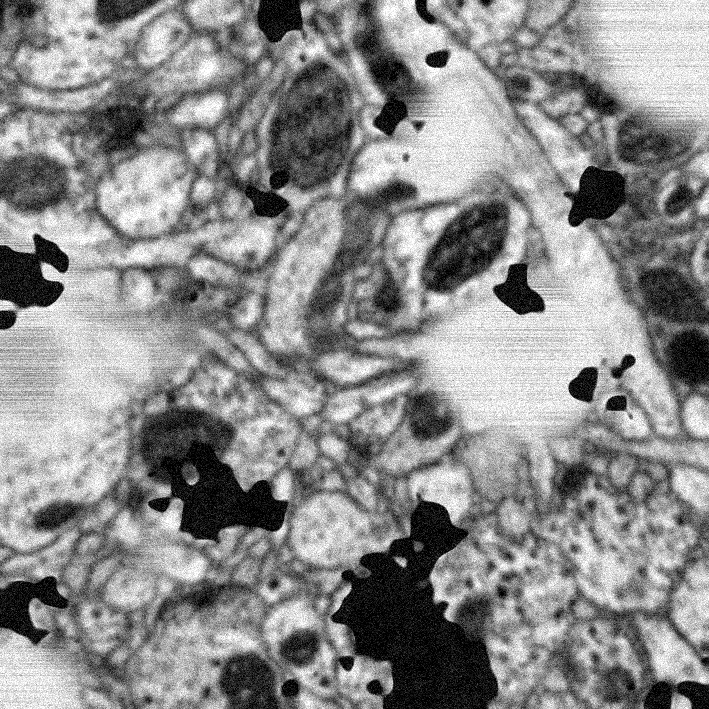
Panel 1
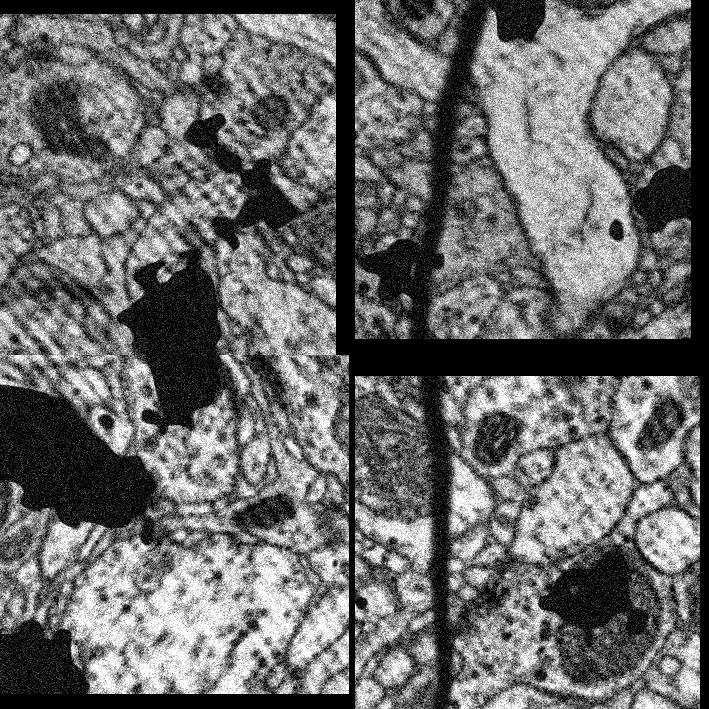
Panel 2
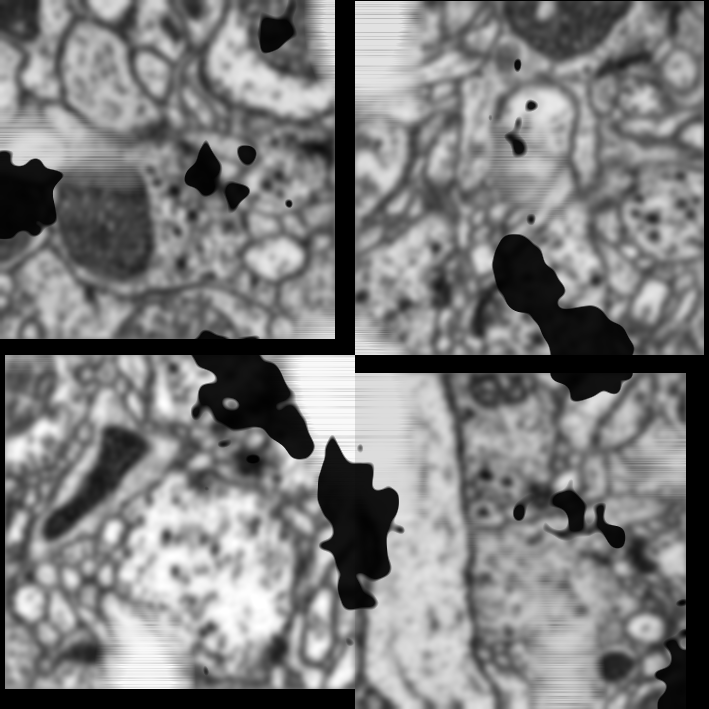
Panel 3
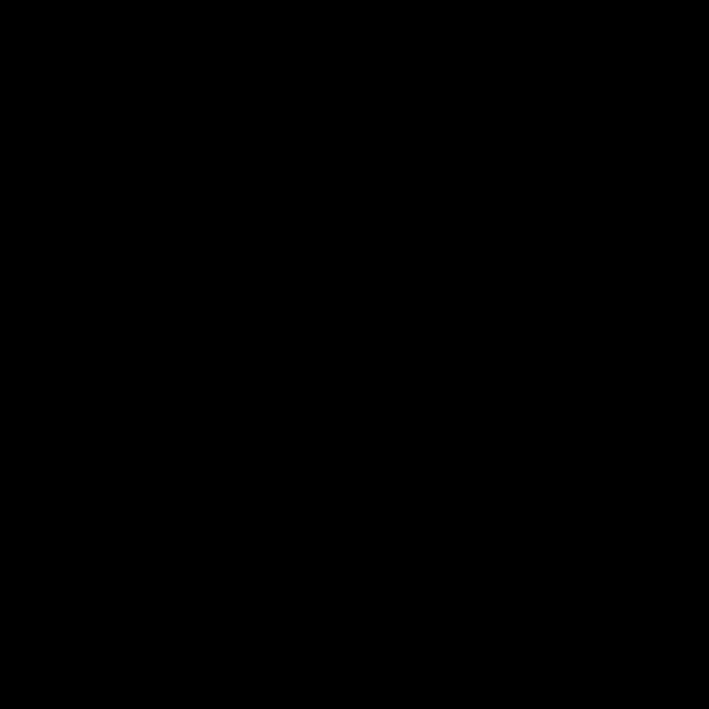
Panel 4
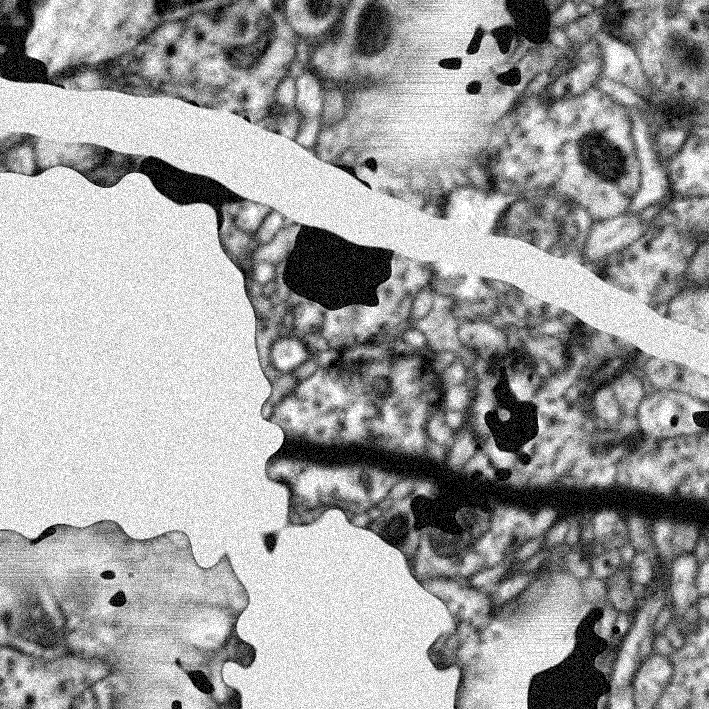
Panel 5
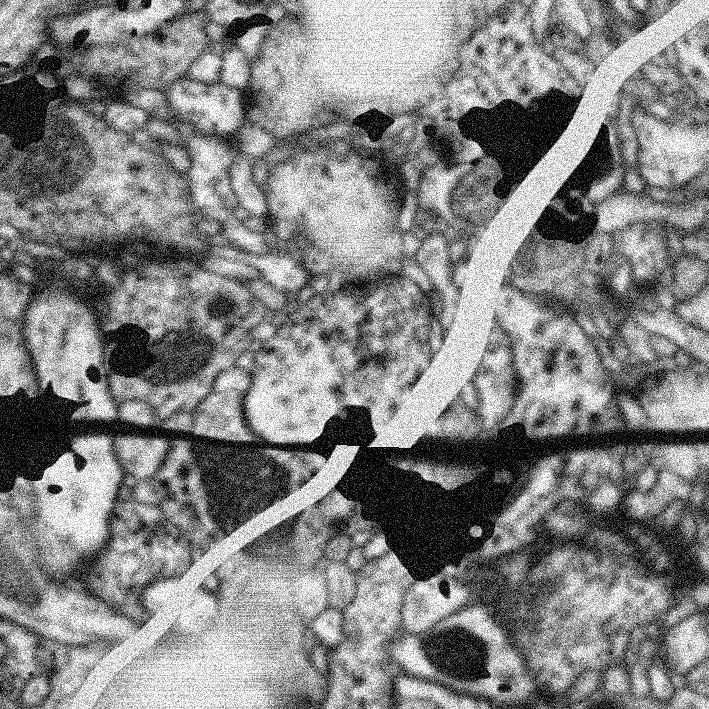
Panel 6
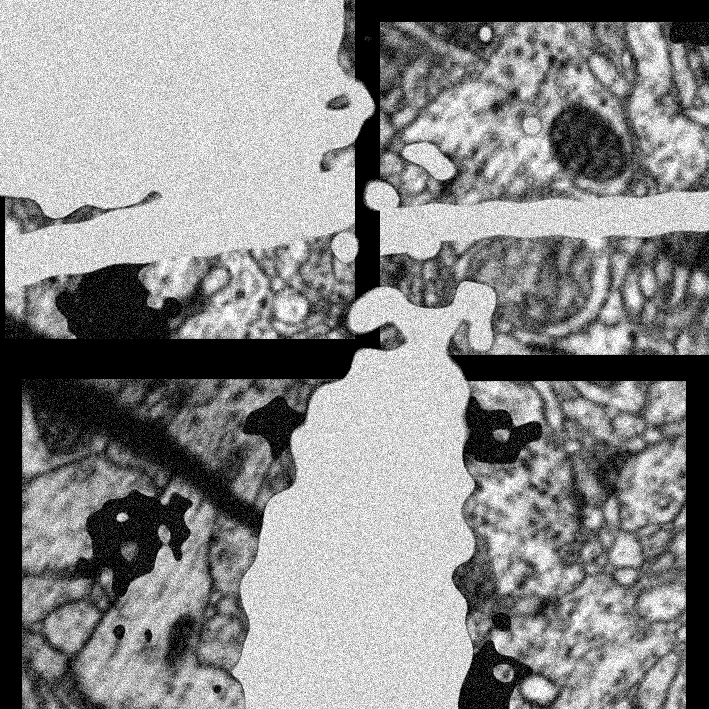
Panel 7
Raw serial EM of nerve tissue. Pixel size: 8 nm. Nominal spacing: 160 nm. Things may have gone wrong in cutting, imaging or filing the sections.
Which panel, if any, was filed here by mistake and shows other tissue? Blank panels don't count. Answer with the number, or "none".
1

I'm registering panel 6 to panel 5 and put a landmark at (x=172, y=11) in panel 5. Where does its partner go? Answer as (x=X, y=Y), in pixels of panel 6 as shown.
(x=84, y=17)

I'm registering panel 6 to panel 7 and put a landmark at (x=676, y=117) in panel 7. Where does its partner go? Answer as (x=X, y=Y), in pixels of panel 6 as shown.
(x=657, y=116)

